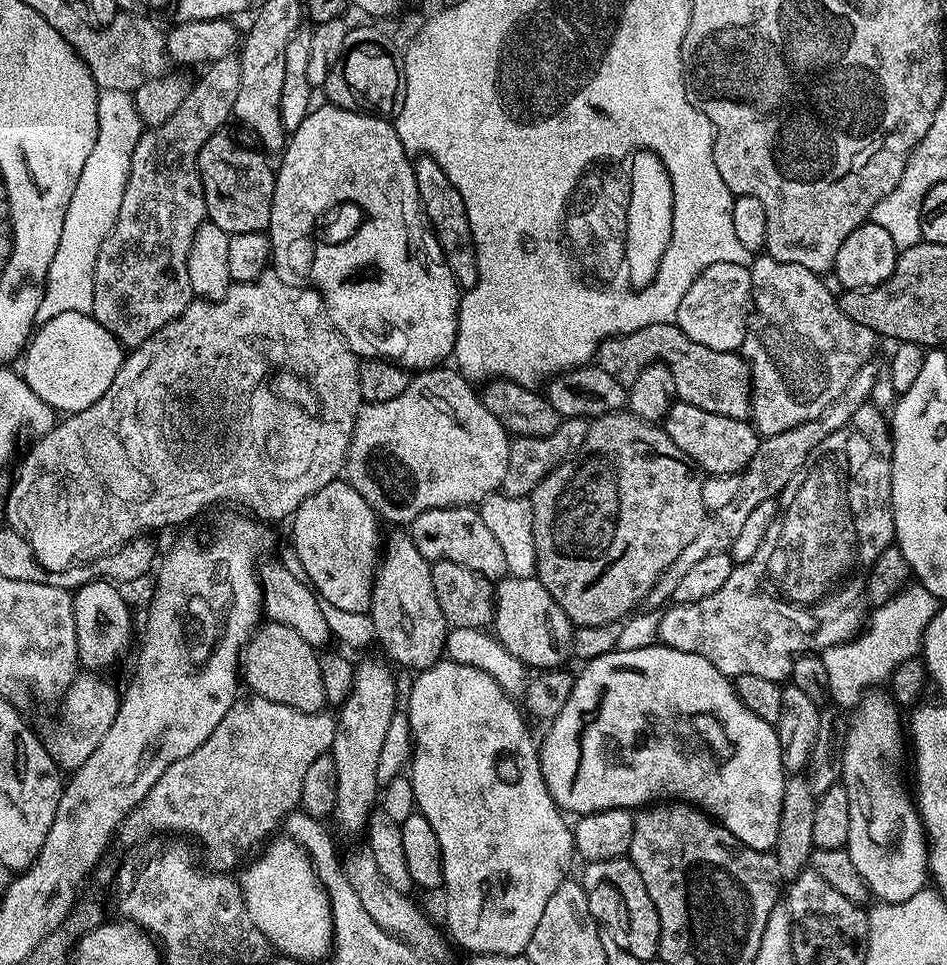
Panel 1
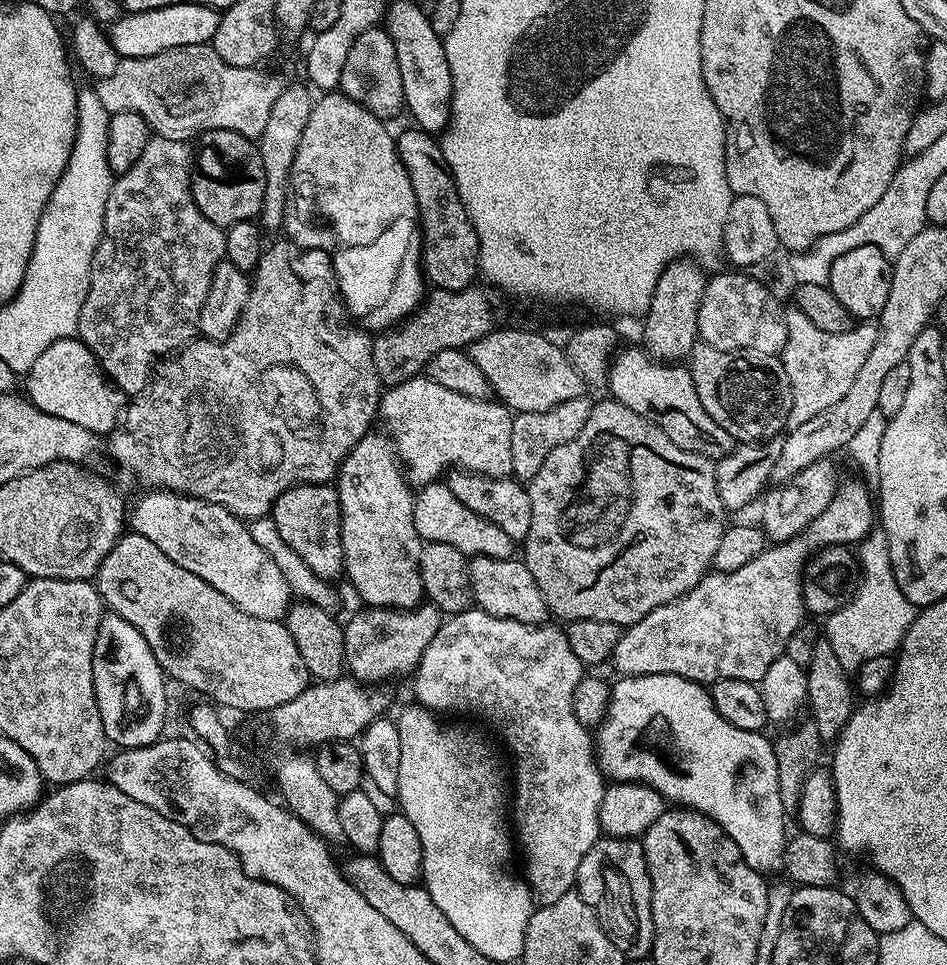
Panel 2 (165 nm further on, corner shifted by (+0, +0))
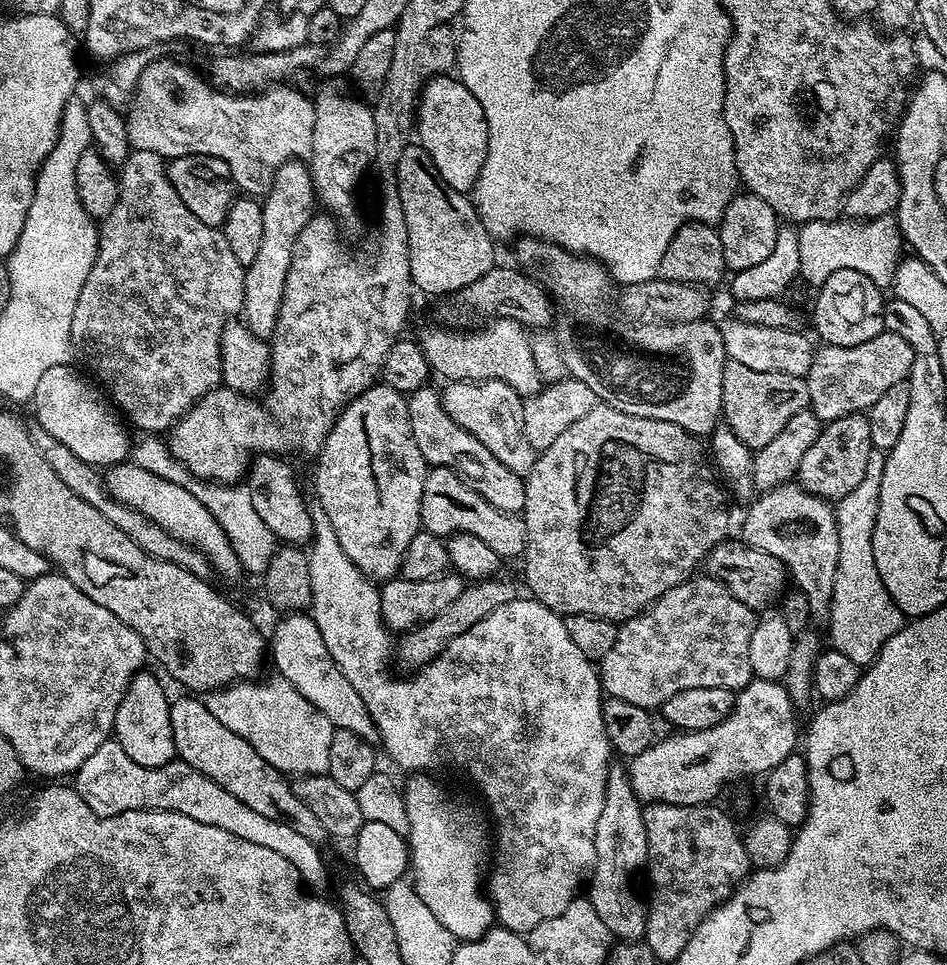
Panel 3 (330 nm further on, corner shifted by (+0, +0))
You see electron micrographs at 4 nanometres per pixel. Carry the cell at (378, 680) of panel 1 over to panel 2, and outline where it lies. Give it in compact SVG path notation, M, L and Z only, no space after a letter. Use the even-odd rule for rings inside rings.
M421 602L415 608L373 608L360 606L344 624L344 641L346 642L346 672L354 680L361 682L384 682L395 676L415 673L426 646L433 641L442 623L442 613L435 604Z

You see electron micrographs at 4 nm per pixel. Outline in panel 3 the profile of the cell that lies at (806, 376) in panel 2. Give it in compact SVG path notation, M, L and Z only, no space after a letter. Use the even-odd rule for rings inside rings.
M887 330L880 332L878 338L874 338L870 342L862 342L862 346L817 347L806 377L810 410L822 422L867 413L868 409L874 406L874 402L878 402L878 398L882 398L882 394L886 394L886 390L890 390L890 386L905 383L911 377L913 362L914 350L906 342L906 338L899 332Z

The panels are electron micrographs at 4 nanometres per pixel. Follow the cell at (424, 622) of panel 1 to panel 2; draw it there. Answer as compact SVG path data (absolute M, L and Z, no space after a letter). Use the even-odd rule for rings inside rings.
M369 430L355 444L340 464L334 487L340 503L340 537L344 551L344 576L361 596L365 605L373 608L415 608L425 599L420 573L422 541L414 526L414 492L410 487L395 443L383 431Z

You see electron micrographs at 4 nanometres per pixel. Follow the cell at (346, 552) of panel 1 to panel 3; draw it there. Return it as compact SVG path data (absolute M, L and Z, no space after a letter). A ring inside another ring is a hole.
M260 454L251 461L246 473L246 487L252 496L254 510L262 517L262 522L270 526L277 541L288 546L304 546L312 539L312 508L304 501L304 492L292 473L292 468L284 460L272 454Z

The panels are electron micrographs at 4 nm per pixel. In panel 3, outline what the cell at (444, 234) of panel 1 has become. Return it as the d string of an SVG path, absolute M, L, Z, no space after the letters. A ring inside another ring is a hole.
M409 143L408 148L402 150L402 158L398 161L398 194L402 194L402 214L406 214L406 238L410 246L410 274L412 275L413 285L419 291L421 288L428 296L447 297L451 293L462 290L474 282L478 282L478 278L482 278L482 274L486 274L497 263L496 252L492 249L494 237L489 234L484 223L480 221L480 215L476 212L475 203L465 193L454 190L454 186L450 186L445 182L442 174L438 174L438 166L434 166L434 158L430 158L430 154L426 154L426 150L420 147L419 143Z

